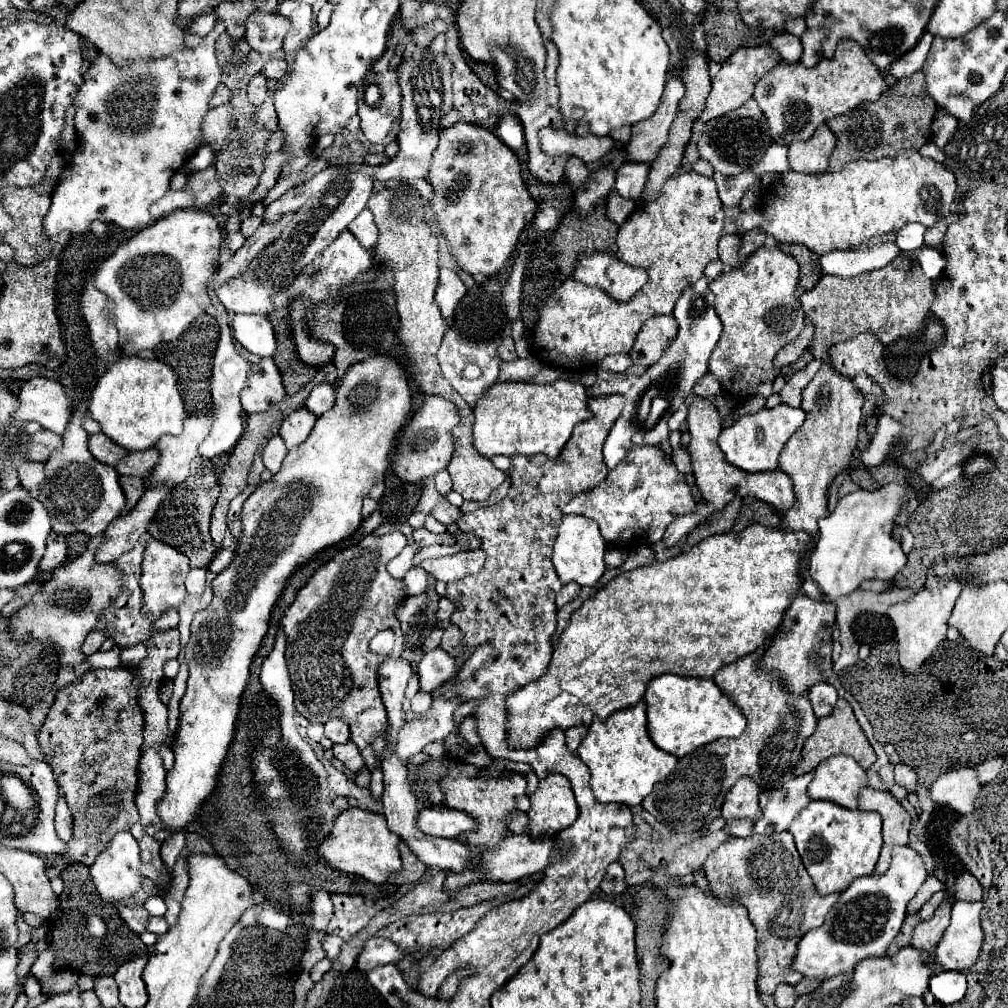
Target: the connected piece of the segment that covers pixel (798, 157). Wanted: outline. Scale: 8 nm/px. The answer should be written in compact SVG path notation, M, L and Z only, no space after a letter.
M820 125L808 141L798 141L788 147L788 163L796 173L822 173L828 169L830 153L836 145L828 125Z

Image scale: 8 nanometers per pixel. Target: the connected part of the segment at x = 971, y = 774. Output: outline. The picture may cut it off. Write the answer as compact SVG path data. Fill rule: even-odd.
M974 767L954 769L942 773L934 781L930 789L930 799L940 807L946 805L960 815L968 815L974 811L974 799L978 797L980 787L982 785L978 783Z

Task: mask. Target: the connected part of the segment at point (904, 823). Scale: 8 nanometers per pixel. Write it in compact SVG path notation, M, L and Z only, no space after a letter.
M866 787L860 791L858 809L862 811L878 811L882 815L882 853L876 865L876 873L886 873L890 865L890 853L894 845L908 845L908 831L910 831L910 815L908 811L892 797L888 791L878 791Z

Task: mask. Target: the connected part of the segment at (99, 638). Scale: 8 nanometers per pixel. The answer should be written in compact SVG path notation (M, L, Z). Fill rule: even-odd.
M90 631L90 635L86 637L86 641L84 641L84 645L82 645L82 653L88 657L88 655L92 655L92 653L96 653L98 649L100 649L100 645L102 645L102 641L106 639L106 635L102 633L102 631Z

